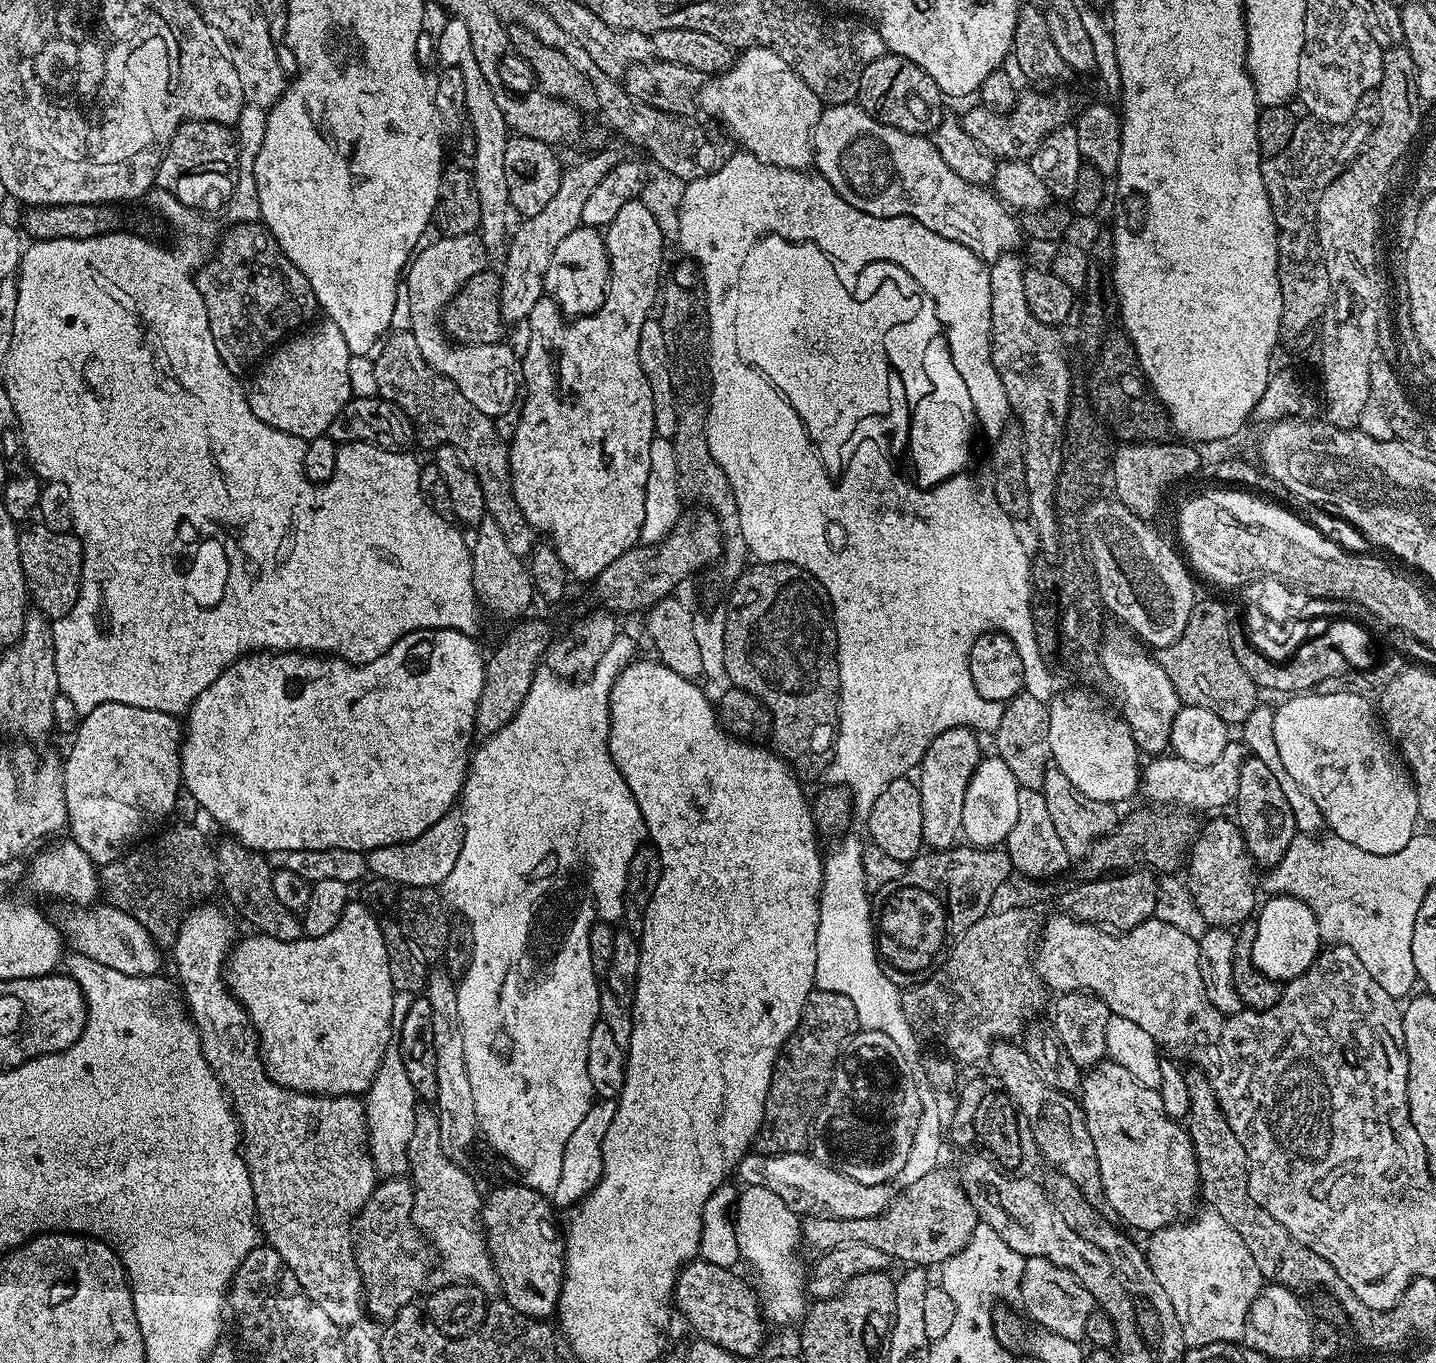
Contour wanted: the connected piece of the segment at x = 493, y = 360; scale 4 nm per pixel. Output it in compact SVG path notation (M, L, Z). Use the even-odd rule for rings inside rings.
M507 343L466 344L457 347L456 356L448 352L444 356L442 371L445 376L454 377L462 394L482 414L496 417L517 403L516 384L518 388L518 356L507 348Z

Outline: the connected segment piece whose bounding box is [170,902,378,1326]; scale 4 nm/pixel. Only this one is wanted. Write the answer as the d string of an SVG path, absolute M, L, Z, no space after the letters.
M197 903L185 912L170 955L176 963L176 976L184 991L183 1003L186 1008L188 1003L187 1011L196 1026L196 1033L200 1035L206 1062L210 1070L214 1070L240 1123L242 1155L254 1190L256 1222L267 1247L274 1249L282 1262L294 1270L298 1286L302 1286L309 1298L322 1306L330 1322L341 1326L357 1324L365 1319L366 1305L364 1283L356 1265L354 1221L363 1212L378 1183L378 1173L368 1151L364 1100L360 1096L317 1096L314 1092L295 1092L278 1086L266 1074L264 1057L260 1054L260 1038L246 1010L228 989L226 965L237 939L232 929L233 917L208 903Z

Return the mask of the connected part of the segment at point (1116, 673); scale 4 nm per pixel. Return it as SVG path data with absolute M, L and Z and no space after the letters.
M1123 632L1108 634L1101 661L1106 666L1111 686L1120 688L1120 700L1124 703L1122 715L1134 734L1137 749L1144 754L1163 753L1169 747L1172 720L1182 707L1180 695L1174 690L1174 682L1170 682L1170 674L1166 674L1156 656L1151 660L1144 659L1136 644Z

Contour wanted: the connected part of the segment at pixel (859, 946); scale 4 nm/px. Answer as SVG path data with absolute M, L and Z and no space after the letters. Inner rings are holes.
M845 835L840 849L824 861L824 881L820 887L820 913L818 914L818 942L816 943L816 988L821 992L846 994L850 1002L854 1002L854 1010L858 1014L860 1028L866 1032L886 1034L886 1038L894 1038L894 1046L902 1050L906 1062L919 1065L920 1044L918 1033L908 1021L904 1013L904 998L901 985L890 982L880 965L880 957L876 950L876 933L874 931L874 904L868 901L870 889L866 886L866 874L862 870L862 854L865 845L860 844L856 836Z

